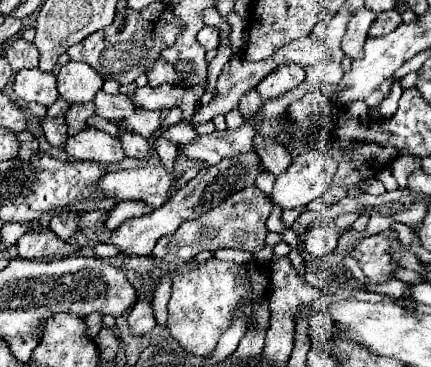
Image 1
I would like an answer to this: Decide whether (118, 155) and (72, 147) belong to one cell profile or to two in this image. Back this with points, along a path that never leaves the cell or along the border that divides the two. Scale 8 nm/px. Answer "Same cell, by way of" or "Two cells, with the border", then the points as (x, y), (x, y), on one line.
Same cell, by way of (108, 154)

